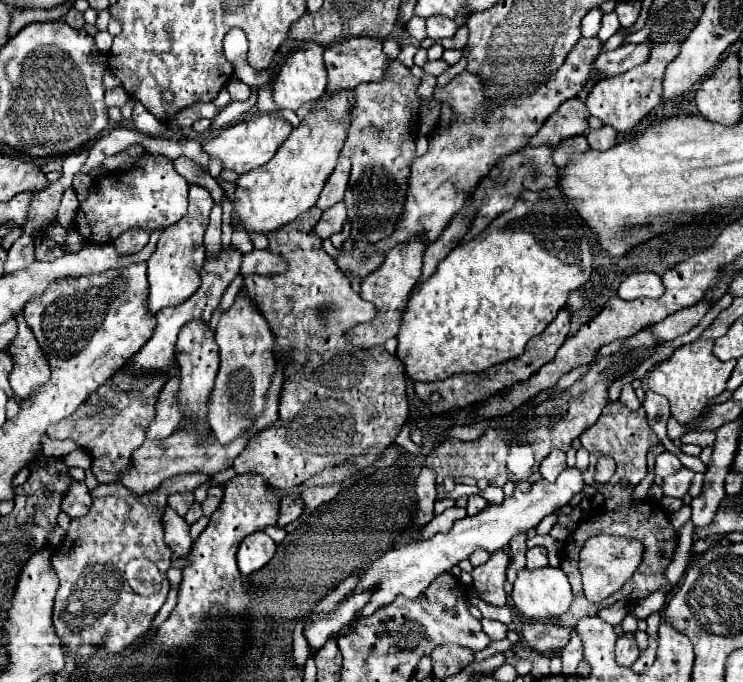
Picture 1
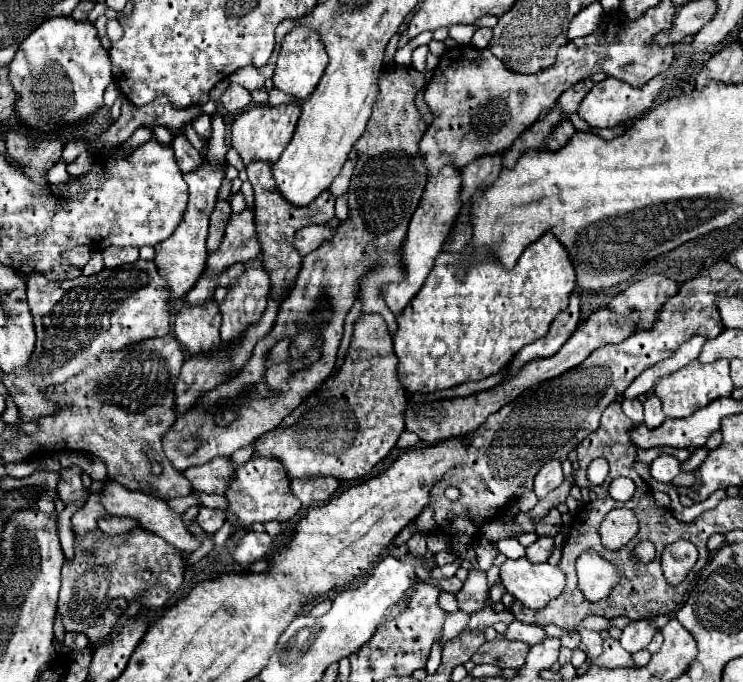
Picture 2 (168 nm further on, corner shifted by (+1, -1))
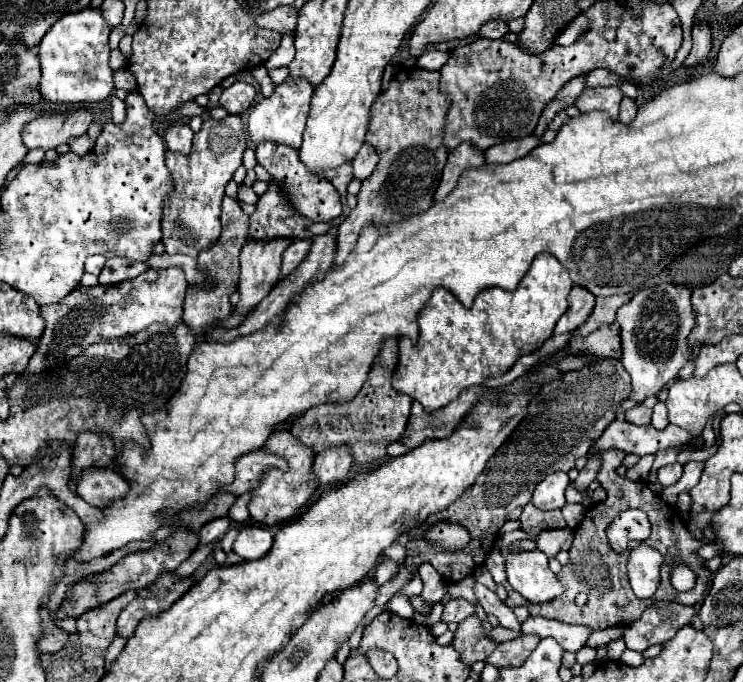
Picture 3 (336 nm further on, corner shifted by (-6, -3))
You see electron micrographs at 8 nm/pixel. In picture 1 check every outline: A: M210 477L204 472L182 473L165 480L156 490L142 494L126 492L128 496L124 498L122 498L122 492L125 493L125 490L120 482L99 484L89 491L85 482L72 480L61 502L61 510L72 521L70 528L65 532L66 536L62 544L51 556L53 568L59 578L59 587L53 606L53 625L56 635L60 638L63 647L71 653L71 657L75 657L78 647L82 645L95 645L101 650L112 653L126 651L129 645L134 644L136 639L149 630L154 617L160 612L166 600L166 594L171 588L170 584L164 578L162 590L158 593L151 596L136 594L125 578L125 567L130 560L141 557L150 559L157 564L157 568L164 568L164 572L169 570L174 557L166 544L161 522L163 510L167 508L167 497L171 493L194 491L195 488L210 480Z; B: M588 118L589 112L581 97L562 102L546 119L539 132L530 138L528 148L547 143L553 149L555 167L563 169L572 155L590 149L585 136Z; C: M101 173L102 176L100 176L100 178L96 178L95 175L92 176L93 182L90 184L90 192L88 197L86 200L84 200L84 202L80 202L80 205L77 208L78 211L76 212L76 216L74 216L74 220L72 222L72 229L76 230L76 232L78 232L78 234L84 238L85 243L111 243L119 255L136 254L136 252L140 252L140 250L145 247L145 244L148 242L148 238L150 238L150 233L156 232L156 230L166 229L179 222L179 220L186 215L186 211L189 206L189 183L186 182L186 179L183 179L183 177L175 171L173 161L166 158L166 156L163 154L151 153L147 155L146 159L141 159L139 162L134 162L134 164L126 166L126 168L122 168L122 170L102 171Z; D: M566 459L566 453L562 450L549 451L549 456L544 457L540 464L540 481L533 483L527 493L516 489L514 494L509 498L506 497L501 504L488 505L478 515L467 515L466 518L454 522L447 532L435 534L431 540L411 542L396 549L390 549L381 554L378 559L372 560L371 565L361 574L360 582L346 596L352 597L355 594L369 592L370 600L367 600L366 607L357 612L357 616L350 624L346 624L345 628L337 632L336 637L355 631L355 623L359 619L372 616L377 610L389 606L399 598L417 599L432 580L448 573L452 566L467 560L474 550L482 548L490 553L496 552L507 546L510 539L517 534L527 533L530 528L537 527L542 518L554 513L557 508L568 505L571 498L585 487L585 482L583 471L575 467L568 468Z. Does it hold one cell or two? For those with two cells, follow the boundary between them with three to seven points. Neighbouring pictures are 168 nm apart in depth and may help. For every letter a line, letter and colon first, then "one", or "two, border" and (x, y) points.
A: two, border (91, 491), (91, 503), (86, 513), (79, 517), (70, 518)
B: two, border (584, 134), (578, 133), (563, 139), (553, 149)
C: two, border (149, 233), (141, 228), (134, 227), (119, 235), (111, 243)
D: two, border (567, 467), (552, 482), (541, 479)

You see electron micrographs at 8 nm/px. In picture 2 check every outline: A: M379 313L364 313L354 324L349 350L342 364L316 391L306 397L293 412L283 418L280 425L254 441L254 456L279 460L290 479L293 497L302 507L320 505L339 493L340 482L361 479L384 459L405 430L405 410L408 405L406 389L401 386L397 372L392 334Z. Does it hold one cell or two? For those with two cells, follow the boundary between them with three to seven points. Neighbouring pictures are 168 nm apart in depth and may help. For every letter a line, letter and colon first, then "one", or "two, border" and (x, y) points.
A: two, border (290, 480), (315, 476), (333, 476), (340, 481)

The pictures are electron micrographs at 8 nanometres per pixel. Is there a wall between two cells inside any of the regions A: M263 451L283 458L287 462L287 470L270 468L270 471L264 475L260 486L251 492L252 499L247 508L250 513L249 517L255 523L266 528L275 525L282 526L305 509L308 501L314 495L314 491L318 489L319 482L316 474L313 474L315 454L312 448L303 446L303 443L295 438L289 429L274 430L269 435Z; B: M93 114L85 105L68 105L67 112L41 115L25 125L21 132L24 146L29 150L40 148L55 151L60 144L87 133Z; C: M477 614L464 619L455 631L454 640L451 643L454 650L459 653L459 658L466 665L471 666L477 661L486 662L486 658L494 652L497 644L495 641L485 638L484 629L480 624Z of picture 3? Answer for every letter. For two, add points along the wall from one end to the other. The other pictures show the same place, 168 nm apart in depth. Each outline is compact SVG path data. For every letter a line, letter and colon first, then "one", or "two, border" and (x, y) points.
A: one
B: one
C: one

